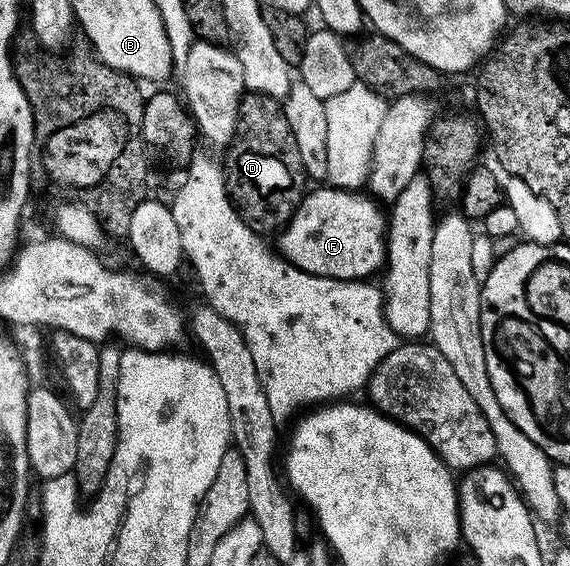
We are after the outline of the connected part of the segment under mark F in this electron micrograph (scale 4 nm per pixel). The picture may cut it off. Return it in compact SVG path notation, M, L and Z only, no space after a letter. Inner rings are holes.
M329 184L323 187L323 190L311 189L303 197L301 204L298 205L298 211L290 217L289 224L282 227L277 235L277 238L279 237L277 249L286 261L296 268L321 278L335 278L345 282L373 279L375 277L373 274L377 270L379 273L386 265L388 218L383 207L369 193L340 190Z

